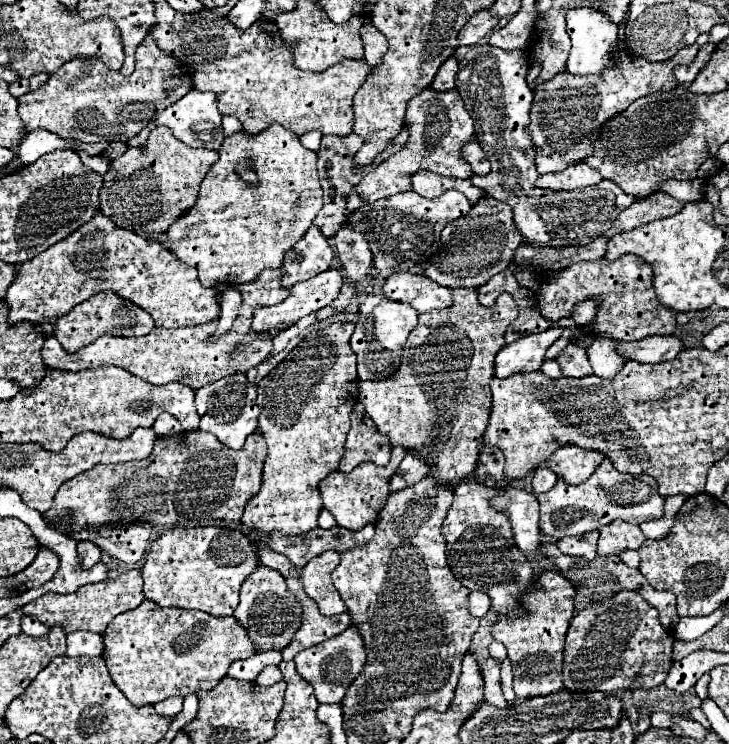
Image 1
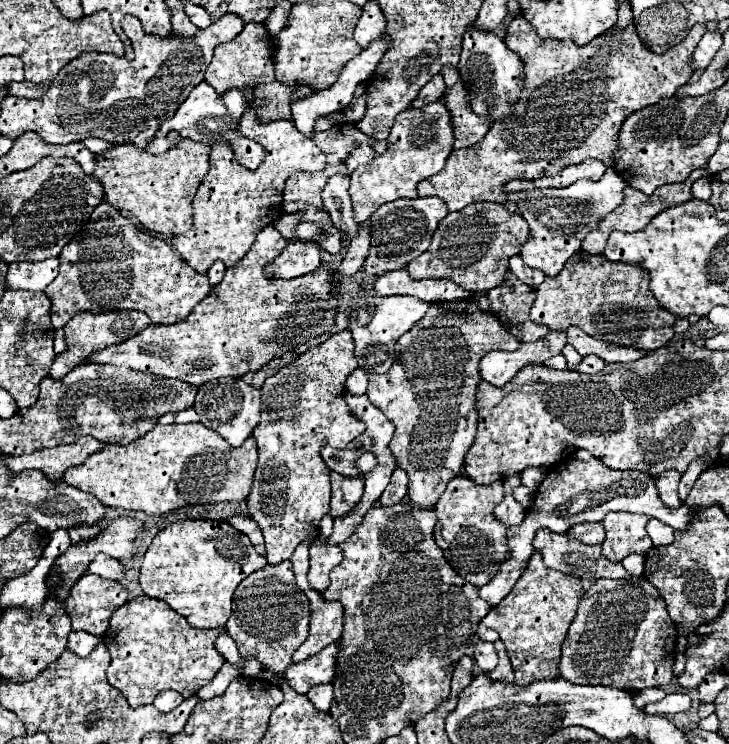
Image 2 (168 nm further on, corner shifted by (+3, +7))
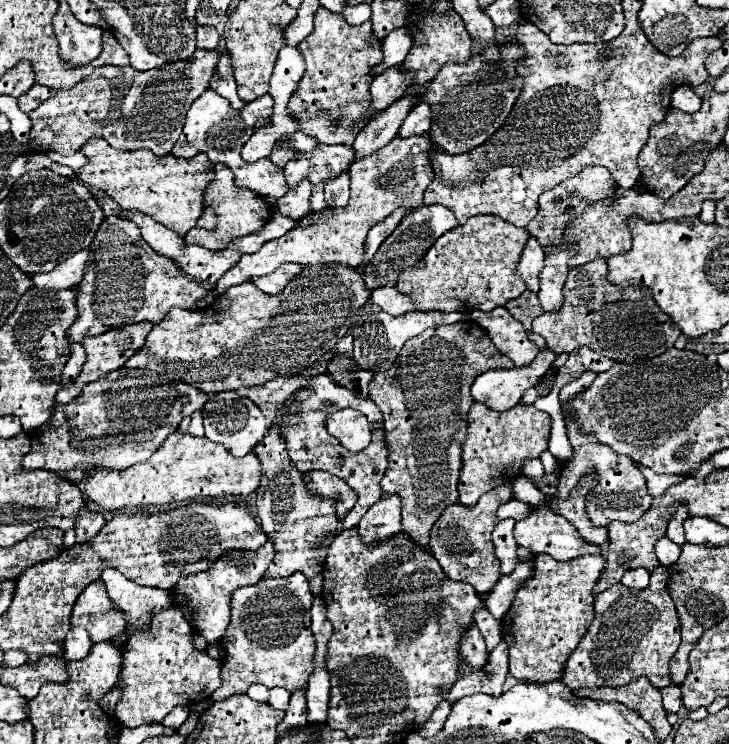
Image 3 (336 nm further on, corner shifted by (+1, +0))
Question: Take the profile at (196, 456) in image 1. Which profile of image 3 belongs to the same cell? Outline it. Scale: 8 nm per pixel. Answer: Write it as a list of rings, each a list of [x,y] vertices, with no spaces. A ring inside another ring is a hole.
[[[172,432],[162,446],[150,456],[150,460],[134,464],[126,470],[106,470],[106,468],[92,468],[92,476],[86,482],[86,494],[90,500],[100,504],[104,510],[122,510],[122,508],[134,508],[134,506],[144,506],[144,504],[172,504],[172,502],[184,502],[184,500],[216,500],[224,496],[240,496],[240,494],[250,494],[258,488],[260,484],[260,472],[262,466],[258,464],[258,458],[250,452],[248,456],[236,458],[232,456],[222,444],[210,442],[206,436],[196,438],[186,432]]]

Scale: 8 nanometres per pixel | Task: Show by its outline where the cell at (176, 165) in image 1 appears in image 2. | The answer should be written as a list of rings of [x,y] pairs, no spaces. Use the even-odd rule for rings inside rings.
[[[172,133],[170,143],[172,147],[162,155],[148,155],[132,143],[116,145],[96,155],[96,169],[92,173],[104,187],[106,203],[124,213],[126,219],[132,219],[138,227],[166,237],[186,233],[192,227],[192,199],[202,177],[210,171],[208,145],[180,135],[172,137]]]

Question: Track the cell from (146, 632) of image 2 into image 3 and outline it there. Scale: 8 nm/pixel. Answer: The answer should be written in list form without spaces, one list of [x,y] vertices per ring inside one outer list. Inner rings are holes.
[[[174,606],[154,614],[148,626],[130,636],[128,644],[122,648],[122,700],[114,708],[114,716],[126,728],[158,724],[174,706],[192,706],[208,700],[220,686],[220,662],[210,658],[206,652],[194,652],[192,636],[194,630],[184,614]]]

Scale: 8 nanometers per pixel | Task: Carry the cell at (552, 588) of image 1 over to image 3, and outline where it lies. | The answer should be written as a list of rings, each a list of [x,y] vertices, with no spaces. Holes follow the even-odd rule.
[[[550,554],[534,558],[534,578],[528,580],[502,618],[504,640],[510,650],[510,676],[520,682],[560,680],[570,652],[578,646],[594,620],[592,588],[604,570],[604,558],[586,554],[576,560],[558,562]]]

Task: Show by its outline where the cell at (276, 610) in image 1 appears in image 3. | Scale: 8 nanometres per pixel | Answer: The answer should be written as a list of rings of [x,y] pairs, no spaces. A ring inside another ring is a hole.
[[[300,572],[288,578],[262,578],[254,586],[244,586],[232,592],[232,622],[226,634],[218,640],[218,646],[224,650],[224,658],[220,660],[222,686],[210,696],[212,702],[246,692],[254,682],[264,684],[266,688],[286,688],[288,692],[308,688],[316,652],[316,640],[310,632],[312,598],[308,578]]]

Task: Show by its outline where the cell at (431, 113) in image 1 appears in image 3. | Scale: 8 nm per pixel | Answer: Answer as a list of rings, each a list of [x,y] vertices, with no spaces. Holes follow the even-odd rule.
[[[412,136],[406,140],[394,138],[388,146],[354,162],[348,170],[350,174],[350,202],[344,207],[333,210],[326,208],[321,212],[312,212],[298,220],[298,226],[284,234],[278,240],[266,242],[256,254],[246,254],[242,260],[230,268],[222,280],[218,280],[214,294],[220,296],[232,286],[244,284],[248,278],[266,276],[274,272],[280,264],[326,264],[338,262],[352,268],[358,268],[364,258],[364,244],[368,230],[382,222],[394,208],[418,208],[422,206],[422,194],[430,180],[434,178],[432,164],[428,154],[434,150],[434,144],[428,136]]]

